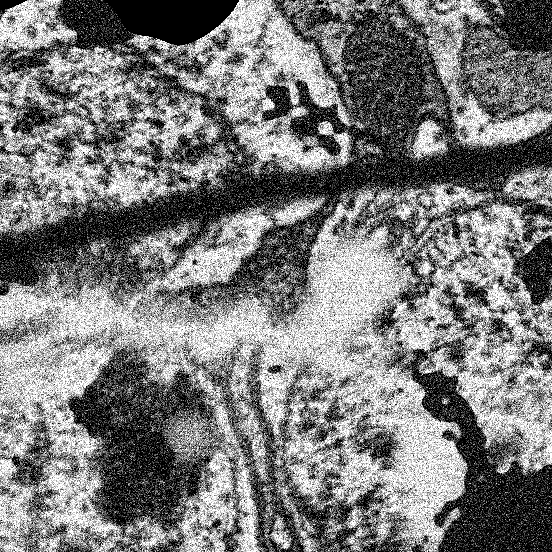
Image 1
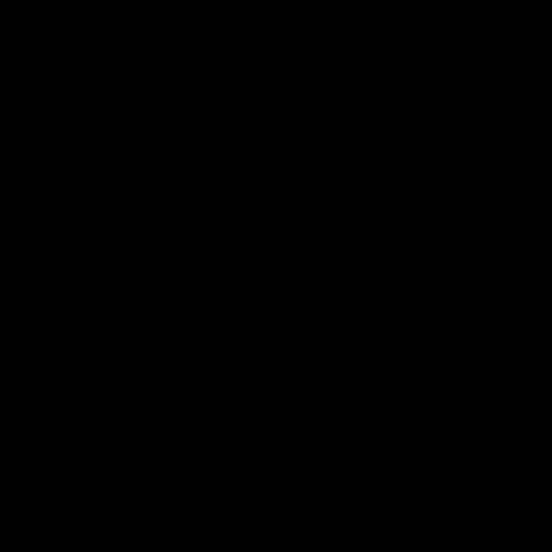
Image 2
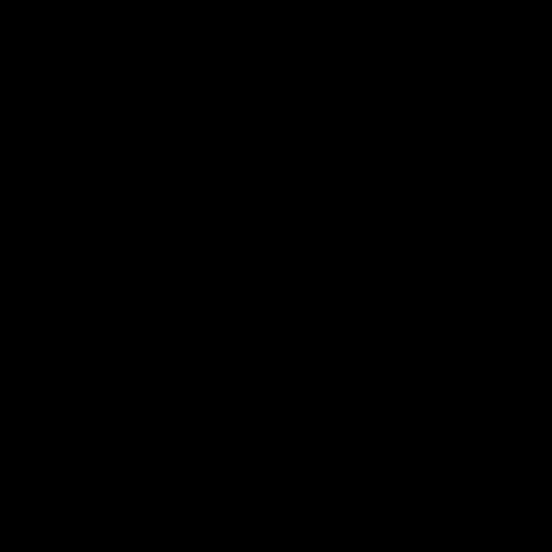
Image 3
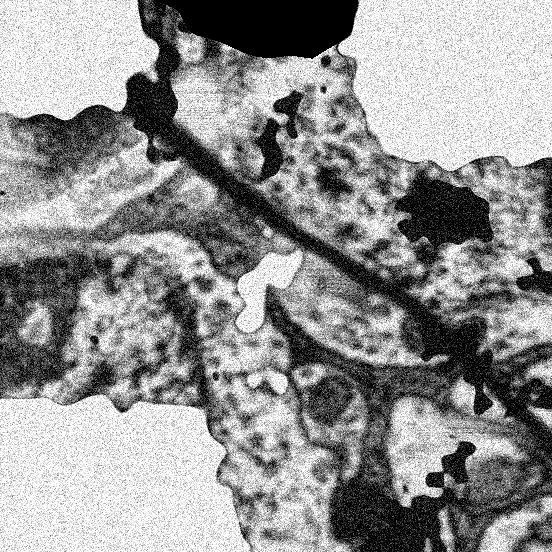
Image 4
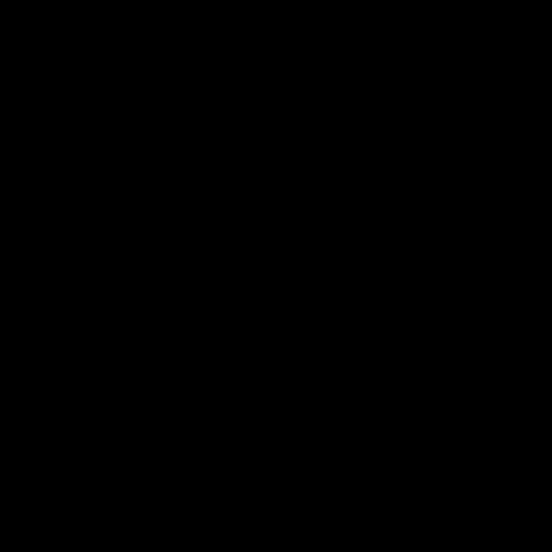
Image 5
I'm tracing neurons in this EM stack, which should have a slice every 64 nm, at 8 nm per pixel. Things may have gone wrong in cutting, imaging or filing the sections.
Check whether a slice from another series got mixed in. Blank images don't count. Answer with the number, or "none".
none

